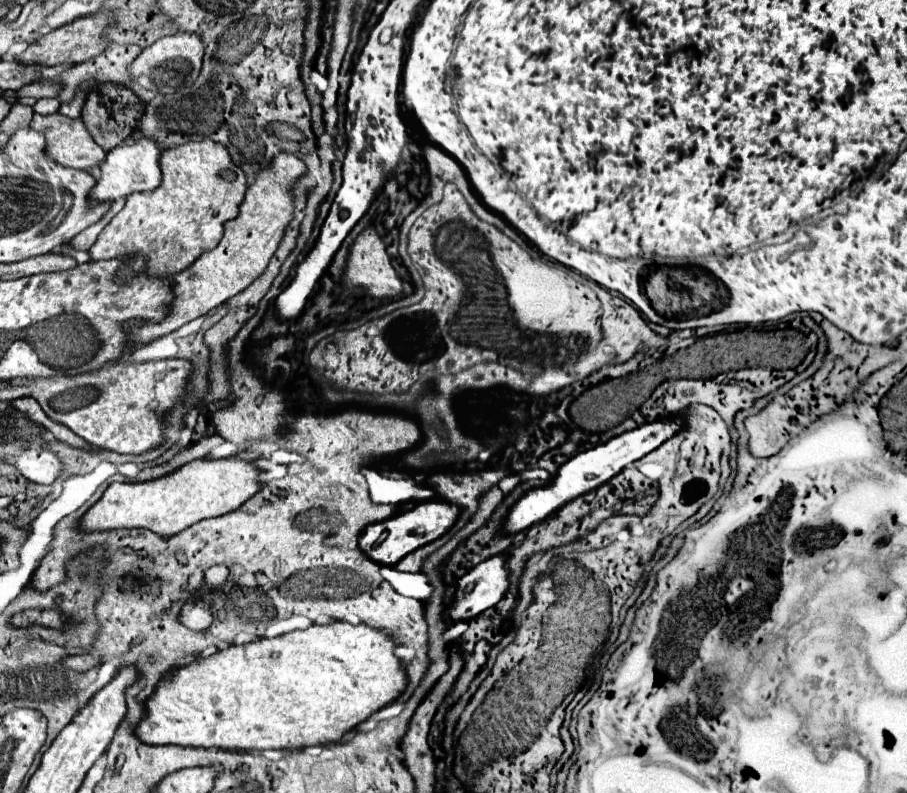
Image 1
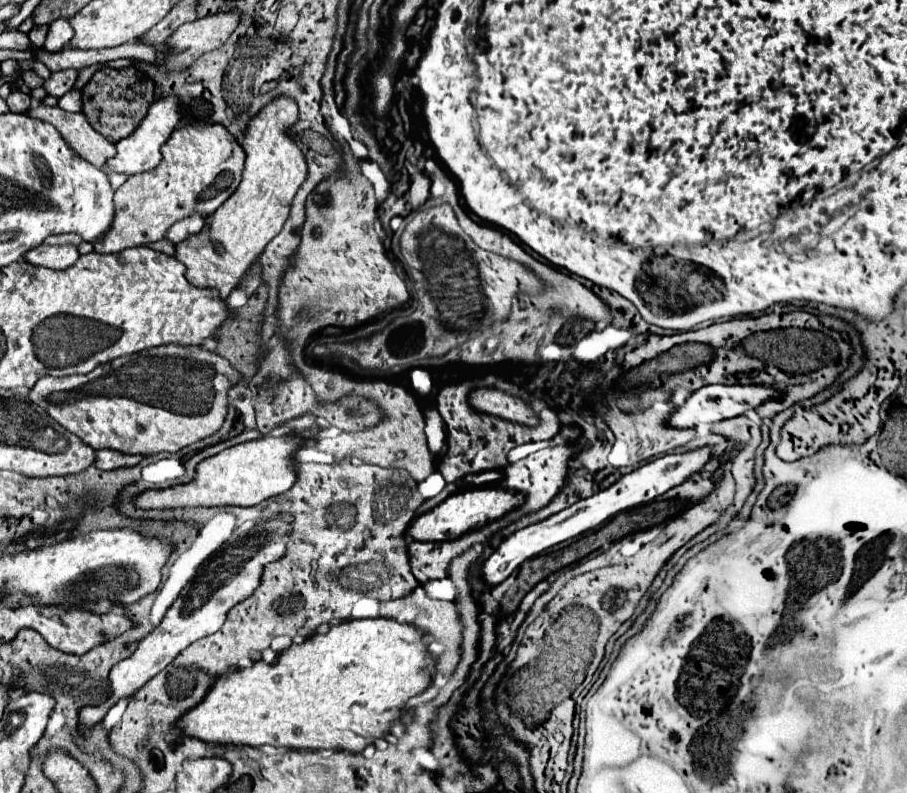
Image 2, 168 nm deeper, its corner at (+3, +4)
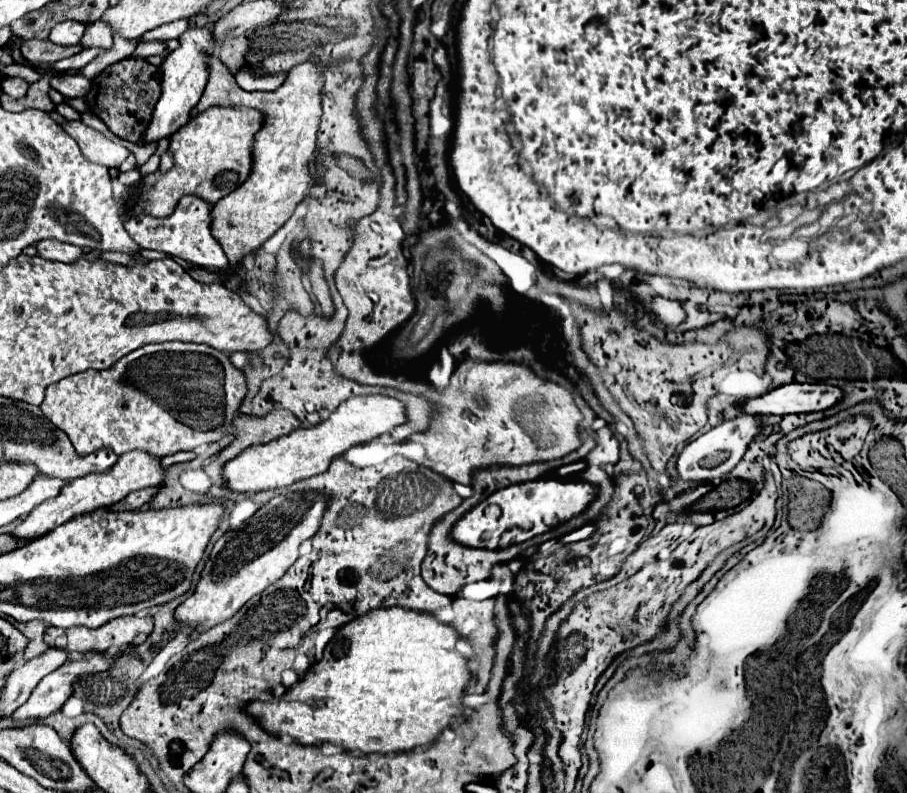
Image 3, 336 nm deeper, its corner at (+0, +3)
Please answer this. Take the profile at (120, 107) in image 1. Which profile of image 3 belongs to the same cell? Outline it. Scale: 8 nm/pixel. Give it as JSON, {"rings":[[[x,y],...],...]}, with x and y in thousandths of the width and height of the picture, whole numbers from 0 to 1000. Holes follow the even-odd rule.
{"rings":[[[135,74],[121,84],[117,84],[101,105],[93,127],[97,137],[108,145],[123,168],[130,173],[152,180],[159,160],[163,160],[163,150],[168,150],[168,135],[176,122],[176,84],[161,79],[159,74]]]}

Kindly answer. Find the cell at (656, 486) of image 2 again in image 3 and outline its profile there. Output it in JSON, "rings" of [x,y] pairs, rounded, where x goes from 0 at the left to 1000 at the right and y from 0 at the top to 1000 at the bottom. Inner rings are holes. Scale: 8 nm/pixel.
{"rings":[[[814,523],[807,531],[794,533],[789,541],[772,549],[770,554],[765,554],[763,559],[759,559],[752,566],[752,571],[748,574],[748,581],[745,581],[748,604],[774,609],[774,607],[783,607],[787,602],[798,602],[820,576],[827,556],[834,551],[836,544],[838,544],[838,526],[834,526],[834,523]]]}

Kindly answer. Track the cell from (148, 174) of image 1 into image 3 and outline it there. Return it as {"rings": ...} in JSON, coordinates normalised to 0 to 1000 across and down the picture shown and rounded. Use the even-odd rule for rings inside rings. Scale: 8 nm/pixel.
{"rings":[[[227,32],[223,37],[207,37],[205,42],[198,44],[198,59],[194,64],[190,64],[187,69],[183,69],[183,74],[179,79],[179,120],[176,120],[172,135],[170,135],[168,153],[161,160],[154,183],[174,180],[176,175],[187,173],[201,158],[207,155],[209,140],[218,130],[218,125],[221,125],[221,120],[225,115],[225,107],[227,107],[227,100],[229,100],[227,69],[236,67],[236,54],[234,54],[234,47],[232,47],[232,34],[234,32]]]}

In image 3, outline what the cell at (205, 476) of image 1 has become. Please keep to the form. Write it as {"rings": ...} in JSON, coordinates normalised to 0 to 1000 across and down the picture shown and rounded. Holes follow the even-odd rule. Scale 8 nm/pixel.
{"rings":[[[388,501],[373,511],[373,516],[355,533],[346,538],[324,541],[320,549],[311,549],[289,561],[271,564],[262,576],[254,579],[245,589],[247,614],[260,622],[284,622],[307,614],[318,614],[326,607],[357,596],[368,576],[377,569],[410,556],[421,546],[428,546],[434,536],[445,533],[445,511],[432,501]]]}

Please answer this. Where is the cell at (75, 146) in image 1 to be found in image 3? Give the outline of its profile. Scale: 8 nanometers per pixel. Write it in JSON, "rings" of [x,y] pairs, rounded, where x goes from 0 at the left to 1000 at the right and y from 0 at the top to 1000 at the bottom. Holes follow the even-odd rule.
{"rings":[[[71,150],[66,155],[66,160],[86,180],[88,190],[93,193],[93,198],[101,206],[115,208],[115,211],[132,211],[137,206],[137,201],[141,198],[141,188],[121,178],[119,173],[115,173],[110,165],[93,158],[90,153],[75,153]]]}

